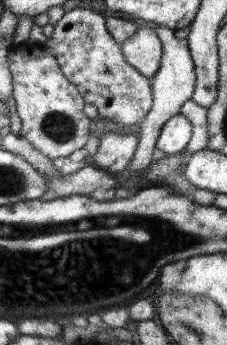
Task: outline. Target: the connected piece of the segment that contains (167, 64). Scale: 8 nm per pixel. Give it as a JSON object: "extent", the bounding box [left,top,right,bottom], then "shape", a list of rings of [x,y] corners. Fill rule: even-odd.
{"extent":[129,26,196,170],"shape":[[[162,26],[153,29],[158,36],[161,47],[161,58],[156,73],[150,78],[152,91],[152,107],[148,110],[148,114],[142,118],[139,123],[138,132],[135,134],[138,138],[134,156],[131,160],[129,168],[132,170],[147,169],[152,163],[152,149],[155,147],[156,139],[160,133],[160,128],[168,121],[169,117],[179,113],[179,109],[184,101],[191,99],[196,74],[194,74],[194,64],[190,58],[190,50],[186,44],[186,38],[178,39],[174,36],[172,29],[166,29]]]}

